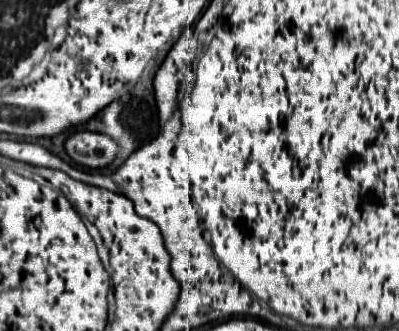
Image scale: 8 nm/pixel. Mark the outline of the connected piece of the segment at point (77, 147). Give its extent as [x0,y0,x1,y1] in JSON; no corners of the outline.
[66,131,118,169]

